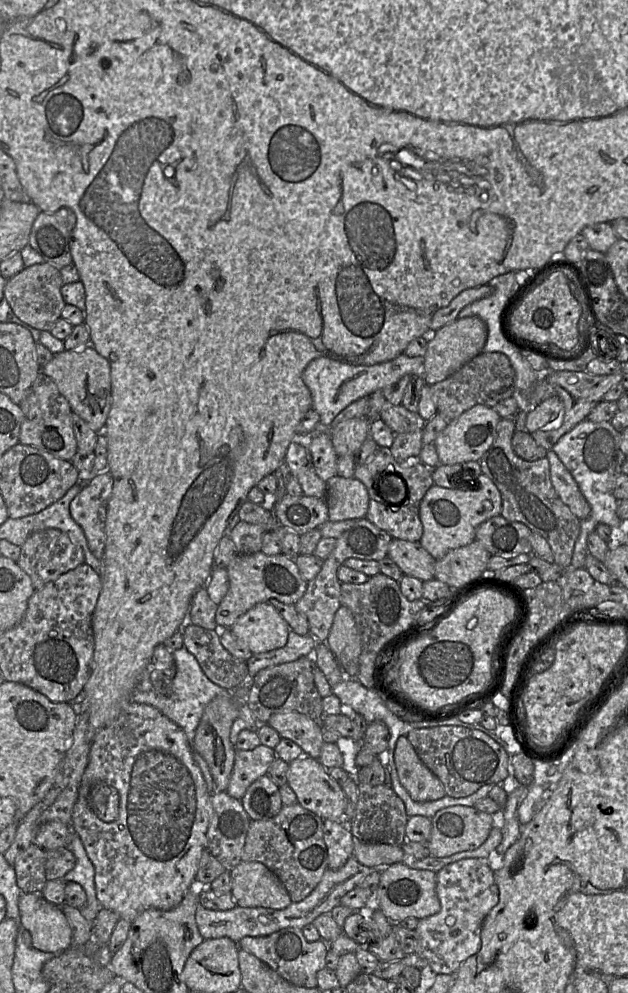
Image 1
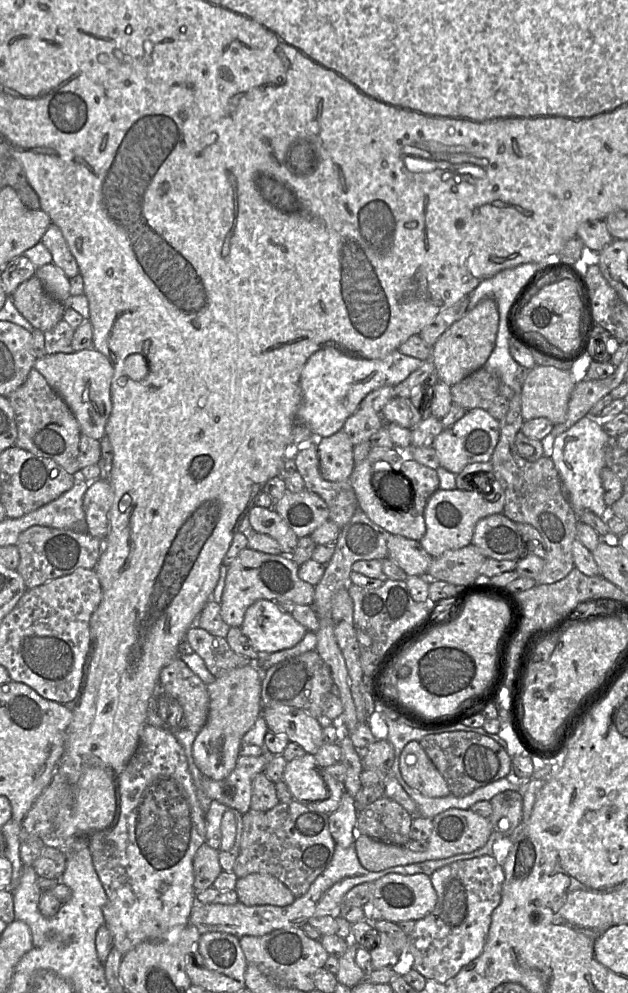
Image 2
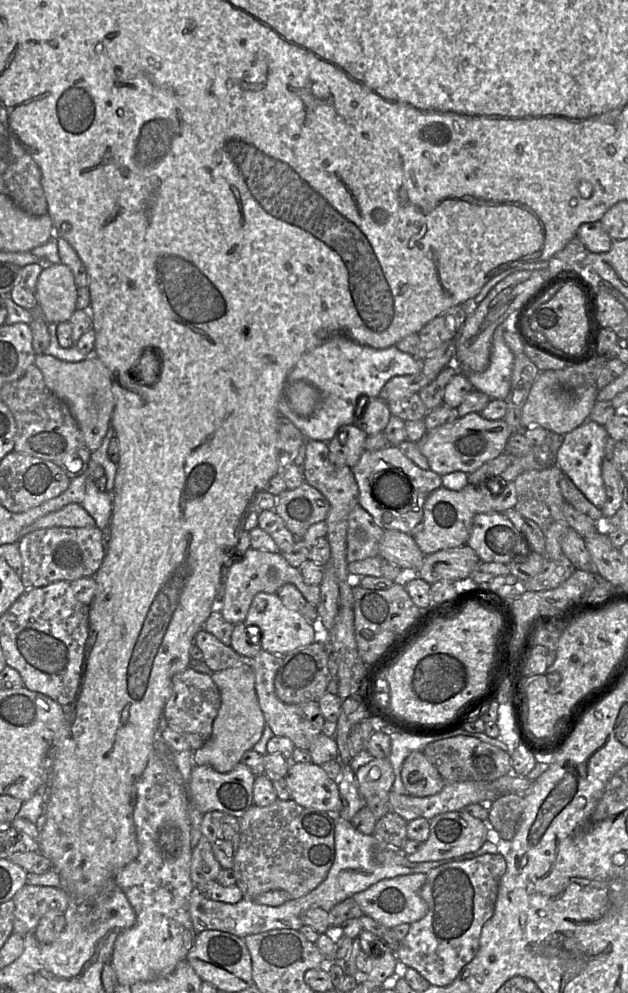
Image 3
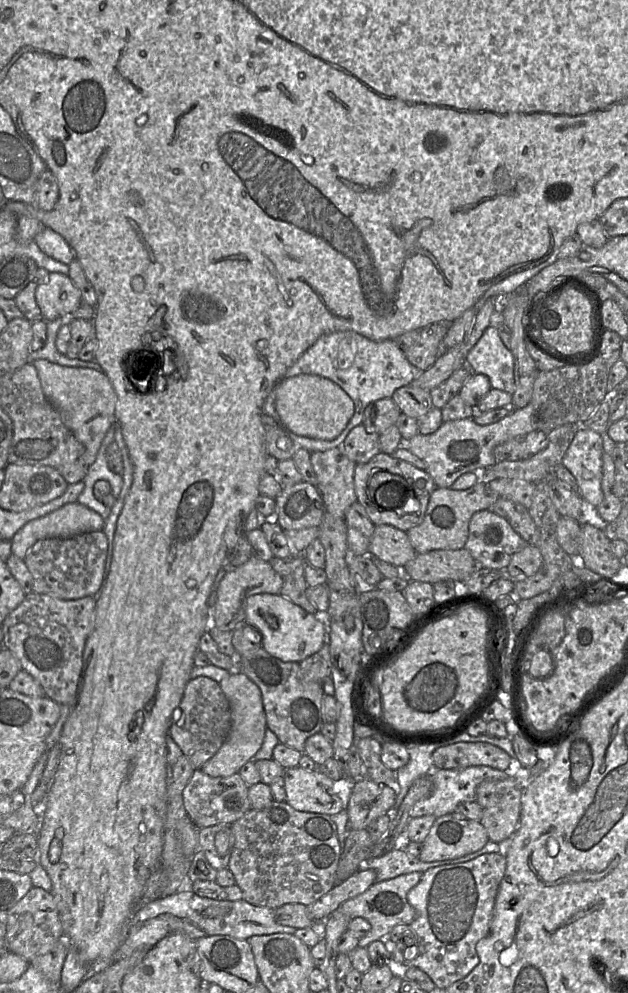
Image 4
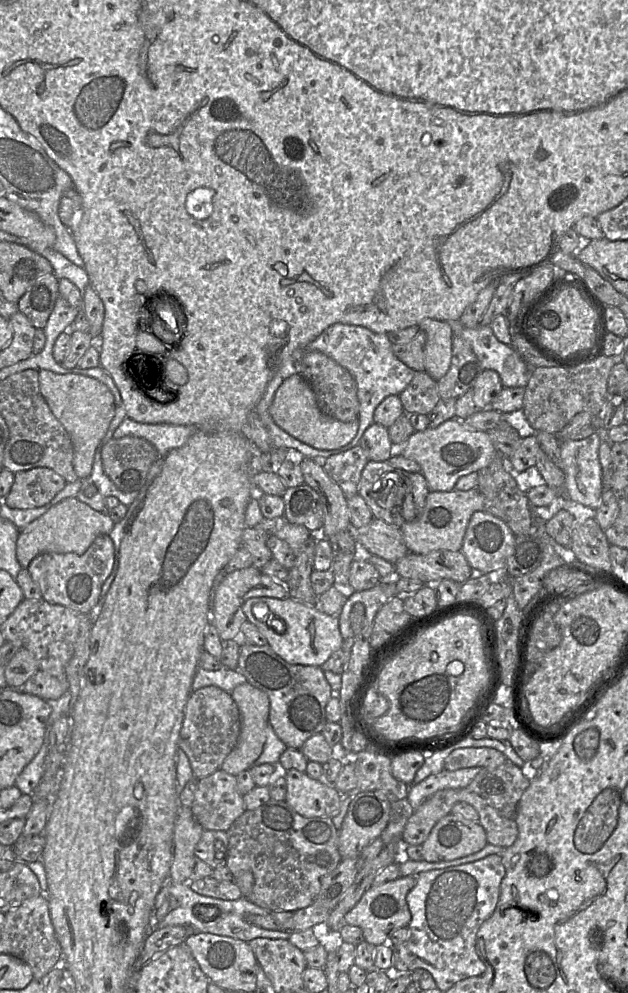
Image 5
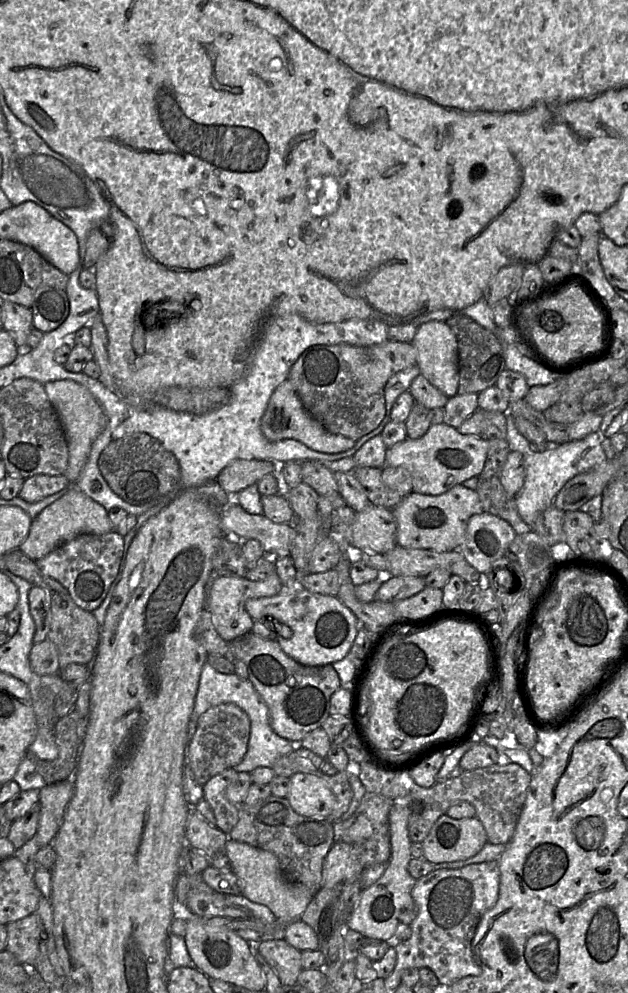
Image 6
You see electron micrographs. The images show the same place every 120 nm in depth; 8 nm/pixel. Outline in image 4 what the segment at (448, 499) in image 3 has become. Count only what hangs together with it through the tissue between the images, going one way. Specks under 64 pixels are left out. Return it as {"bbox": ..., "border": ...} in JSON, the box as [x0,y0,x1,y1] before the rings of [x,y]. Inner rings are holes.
{"bbox":[406,478,534,554],"border":[[[496,478],[489,482],[479,480],[465,490],[436,488],[429,498],[422,523],[406,533],[417,554],[425,554],[433,550],[462,549],[468,538],[469,522],[473,514],[481,510],[489,510],[499,498],[509,499],[528,509],[532,503],[533,494],[534,483],[506,478]]]}

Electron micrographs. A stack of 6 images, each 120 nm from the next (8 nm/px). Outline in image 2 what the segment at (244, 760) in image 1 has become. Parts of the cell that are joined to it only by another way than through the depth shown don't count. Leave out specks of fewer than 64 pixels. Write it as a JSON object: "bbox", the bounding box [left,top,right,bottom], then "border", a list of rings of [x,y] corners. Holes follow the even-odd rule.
{"bbox":[204,751,274,815],"border":[[[266,751],[259,756],[240,756],[234,770],[227,778],[220,781],[214,781],[210,778],[204,777],[204,792],[211,801],[218,801],[223,805],[237,810],[242,815],[246,814],[250,811],[252,783],[258,774],[265,771],[270,756],[274,755],[269,754]]]}

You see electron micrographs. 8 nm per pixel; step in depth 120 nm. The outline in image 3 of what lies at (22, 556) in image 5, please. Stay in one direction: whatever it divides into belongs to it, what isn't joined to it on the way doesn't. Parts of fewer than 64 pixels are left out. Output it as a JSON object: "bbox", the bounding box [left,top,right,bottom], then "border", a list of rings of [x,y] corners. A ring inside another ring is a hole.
{"bbox":[20,503,96,538],"border":[[[71,503],[58,511],[38,518],[20,532],[20,538],[36,530],[52,527],[93,528],[96,526],[94,519],[77,503]]]}

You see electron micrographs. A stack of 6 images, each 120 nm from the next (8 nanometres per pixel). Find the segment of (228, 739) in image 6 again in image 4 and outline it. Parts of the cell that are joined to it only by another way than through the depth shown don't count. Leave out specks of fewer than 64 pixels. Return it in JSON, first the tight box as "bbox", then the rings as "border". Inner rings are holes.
{"bbox":[169,676,230,769],"border":[[[204,676],[190,679],[185,687],[181,702],[174,710],[169,734],[195,769],[200,769],[204,763],[218,752],[227,739],[230,729],[230,704],[219,683]]]}

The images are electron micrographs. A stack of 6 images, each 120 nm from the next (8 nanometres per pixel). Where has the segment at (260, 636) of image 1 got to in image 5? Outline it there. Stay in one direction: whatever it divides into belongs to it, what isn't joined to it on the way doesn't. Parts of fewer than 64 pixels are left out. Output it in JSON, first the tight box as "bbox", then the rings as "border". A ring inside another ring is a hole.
{"bbox":[242,597,342,667],"border":[[[253,597],[243,603],[242,610],[247,621],[265,636],[272,650],[289,664],[321,667],[342,647],[338,617],[325,614],[315,606],[308,606],[290,597]]]}

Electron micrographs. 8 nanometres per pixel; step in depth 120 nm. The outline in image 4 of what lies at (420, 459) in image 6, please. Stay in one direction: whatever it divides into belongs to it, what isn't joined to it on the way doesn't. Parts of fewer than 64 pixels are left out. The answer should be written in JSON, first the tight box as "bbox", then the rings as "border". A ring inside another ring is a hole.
{"bbox":[403,403,537,488],"border":[[[529,403],[521,409],[513,409],[500,421],[489,425],[478,425],[473,418],[443,422],[431,434],[416,434],[403,444],[426,464],[426,471],[437,488],[450,488],[462,474],[482,472],[496,463],[494,448],[514,437],[526,436],[537,430],[537,419],[533,406]]]}

